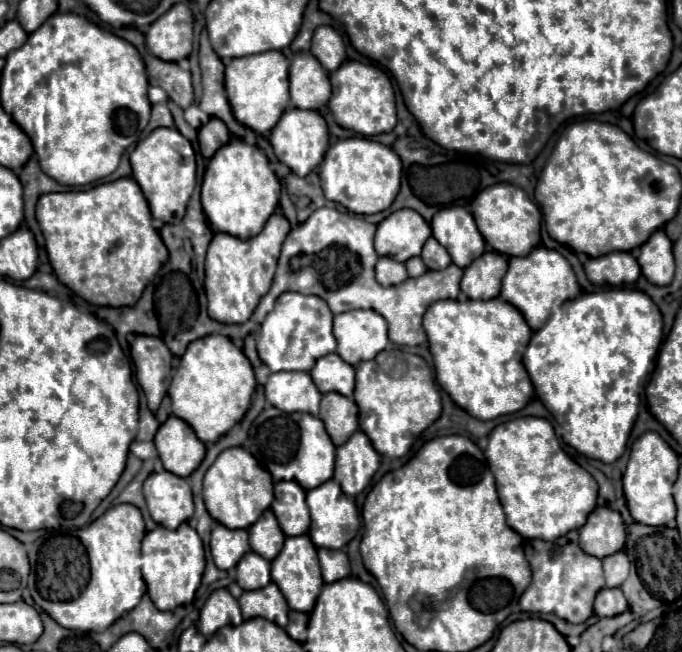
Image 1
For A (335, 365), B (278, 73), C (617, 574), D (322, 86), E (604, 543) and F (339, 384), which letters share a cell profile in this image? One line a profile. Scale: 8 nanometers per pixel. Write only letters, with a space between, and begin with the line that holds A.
A F
B
C
D
E

